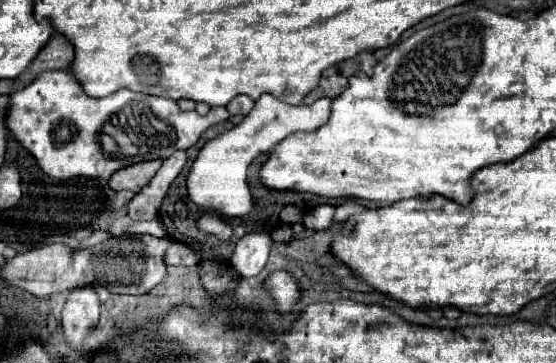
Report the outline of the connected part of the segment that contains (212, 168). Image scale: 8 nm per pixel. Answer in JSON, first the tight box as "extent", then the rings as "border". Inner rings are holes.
{"extent":[187,94,331,216],"border":[[[263,94],[253,110],[245,116],[239,126],[223,132],[221,136],[209,140],[187,174],[189,200],[203,210],[215,210],[223,216],[247,216],[253,210],[253,196],[247,184],[247,168],[257,158],[257,154],[275,148],[293,132],[311,132],[329,120],[331,98],[317,98],[313,104],[285,104],[271,94]]]}

